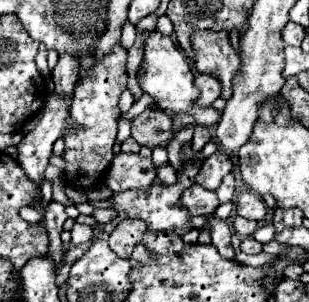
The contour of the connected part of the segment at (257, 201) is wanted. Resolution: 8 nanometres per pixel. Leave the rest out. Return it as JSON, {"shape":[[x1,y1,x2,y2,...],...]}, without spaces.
{"shape":[[243,190,237,200,237,214,249,220,263,220,267,214,267,206,255,192]]}

